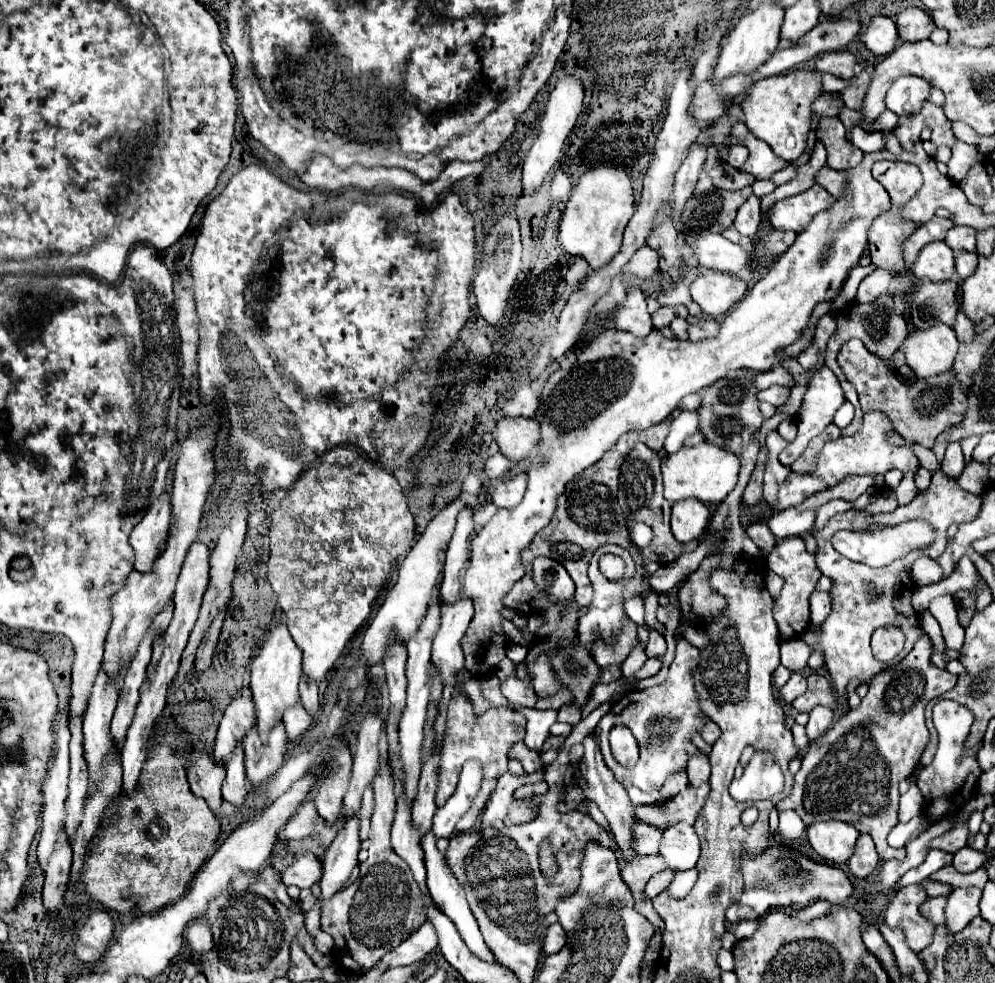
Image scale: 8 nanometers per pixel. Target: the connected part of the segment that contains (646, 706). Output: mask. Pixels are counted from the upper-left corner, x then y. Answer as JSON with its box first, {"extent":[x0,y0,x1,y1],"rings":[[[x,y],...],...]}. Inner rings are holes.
{"extent":[594,640,704,792],"rings":[[[680,640],[676,646],[676,658],[670,664],[668,678],[662,684],[646,688],[642,692],[634,692],[634,690],[628,692],[622,700],[612,704],[610,712],[604,714],[602,720],[598,722],[594,732],[598,732],[598,736],[602,740],[602,756],[608,764],[608,768],[618,778],[618,782],[622,782],[624,786],[634,784],[646,792],[660,790],[668,774],[672,774],[688,764],[688,754],[684,752],[684,742],[690,740],[692,732],[700,730],[700,724],[704,720],[704,714],[698,708],[698,698],[696,698],[694,680],[692,680],[692,668],[698,664],[698,656],[700,656],[698,648],[694,648],[686,640]],[[614,724],[628,726],[640,744],[640,760],[632,770],[620,768],[618,762],[612,758],[608,734],[614,728]]]}

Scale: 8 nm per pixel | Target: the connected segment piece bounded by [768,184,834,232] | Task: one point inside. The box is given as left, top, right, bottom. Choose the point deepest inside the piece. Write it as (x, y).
(793, 213)

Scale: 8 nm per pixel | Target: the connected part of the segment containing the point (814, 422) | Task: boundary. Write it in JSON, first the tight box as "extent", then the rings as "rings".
{"extent":[778,366,844,466],"rings":[[[824,366],[822,370],[818,370],[812,376],[810,388],[808,388],[808,392],[804,396],[800,416],[796,418],[798,436],[796,436],[796,440],[792,444],[788,444],[782,450],[778,460],[784,466],[790,466],[806,450],[808,442],[824,432],[824,428],[832,422],[834,412],[842,404],[844,404],[844,394],[842,394],[840,382],[834,376],[834,372],[830,372]]]}

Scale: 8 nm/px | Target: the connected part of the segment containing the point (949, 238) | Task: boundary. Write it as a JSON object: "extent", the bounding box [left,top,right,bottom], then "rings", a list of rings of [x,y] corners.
{"extent":[944,226,976,252],"rings":[[[954,226],[954,228],[948,230],[944,242],[946,242],[954,252],[960,252],[960,250],[976,252],[974,234],[976,234],[976,230],[970,228],[970,226]]]}

